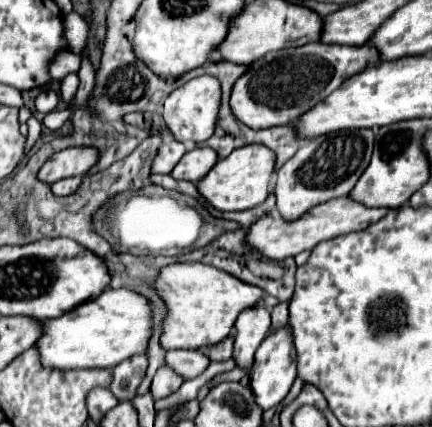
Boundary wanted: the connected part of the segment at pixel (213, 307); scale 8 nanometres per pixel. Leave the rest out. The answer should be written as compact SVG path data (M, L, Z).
M204 263L166 265L160 269L154 285L166 307L160 335L160 345L164 349L200 349L226 339L240 311L258 305L258 301L264 297L264 291L258 287L240 283L240 279Z

